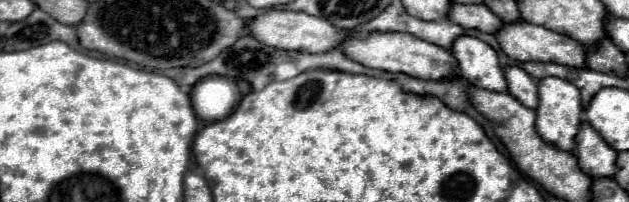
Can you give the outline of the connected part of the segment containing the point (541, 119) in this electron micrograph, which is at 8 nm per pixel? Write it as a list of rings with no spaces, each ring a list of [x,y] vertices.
[[[543,77],[537,81],[537,95],[539,95],[539,103],[535,109],[537,133],[547,143],[559,147],[561,151],[577,153],[575,135],[577,135],[577,127],[581,125],[581,111],[583,111],[581,97],[577,95],[577,87],[573,87],[573,83],[559,77]]]

